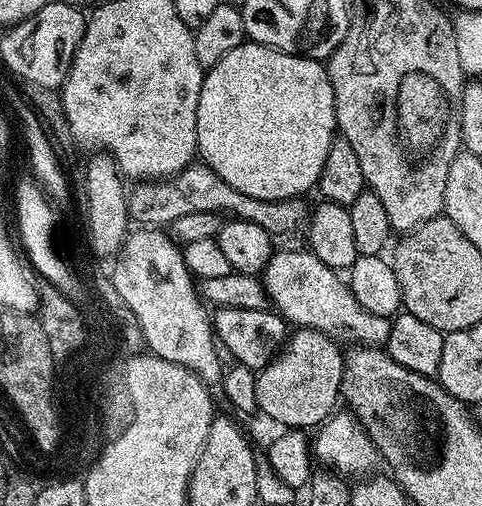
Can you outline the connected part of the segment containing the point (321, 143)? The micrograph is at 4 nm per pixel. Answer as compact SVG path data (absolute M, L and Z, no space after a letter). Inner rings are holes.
M244 42L236 46L236 50L228 50L216 66L205 69L200 90L200 102L196 106L196 138L198 139L197 155L201 163L208 165L217 176L224 178L228 186L240 190L240 194L248 194L248 198L257 200L292 200L305 197L309 188L313 189L321 178L321 171L325 168L329 148L336 139L336 110L334 109L334 91L330 81L330 73L325 63L312 60L308 56L293 56L287 52L277 52L263 44Z

